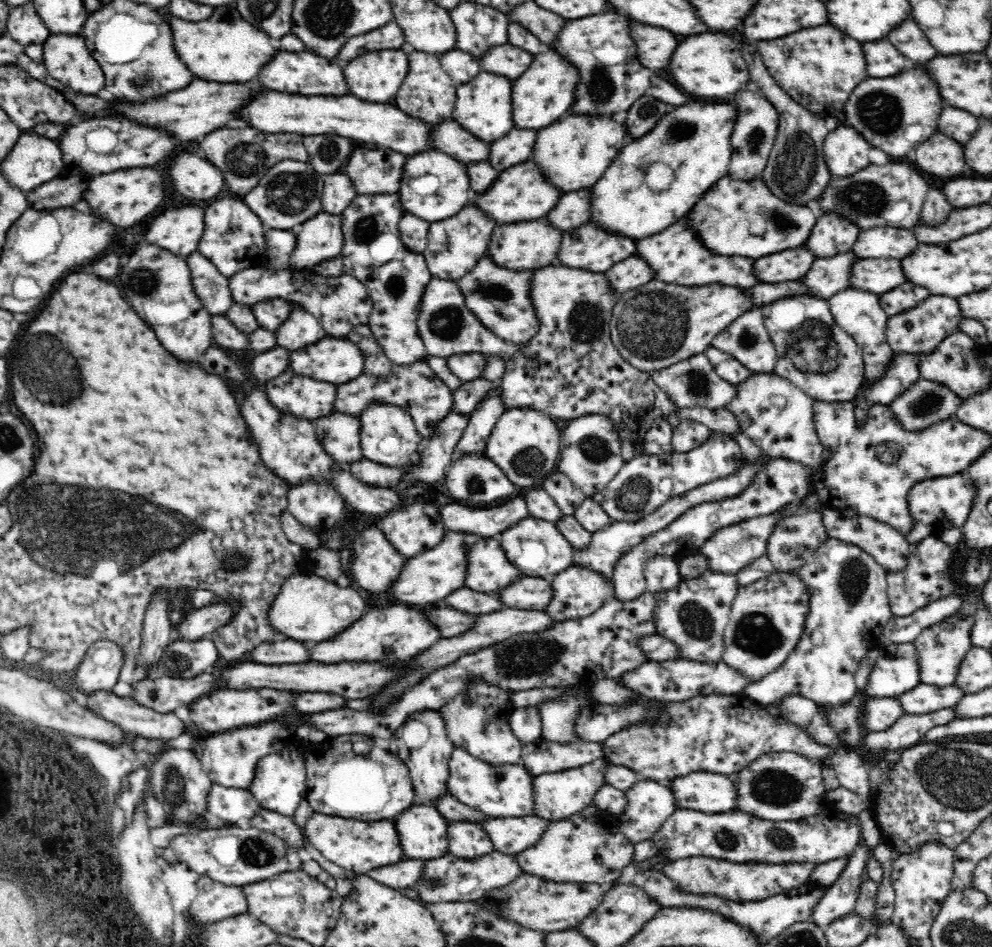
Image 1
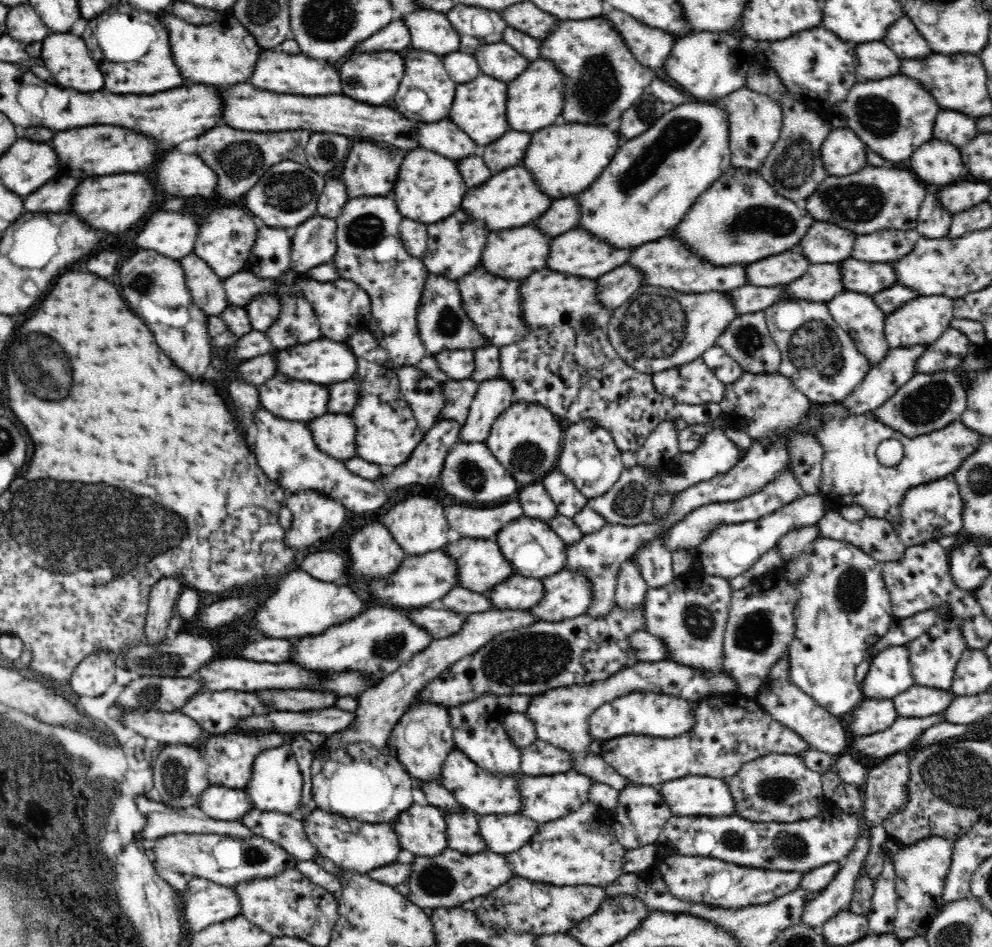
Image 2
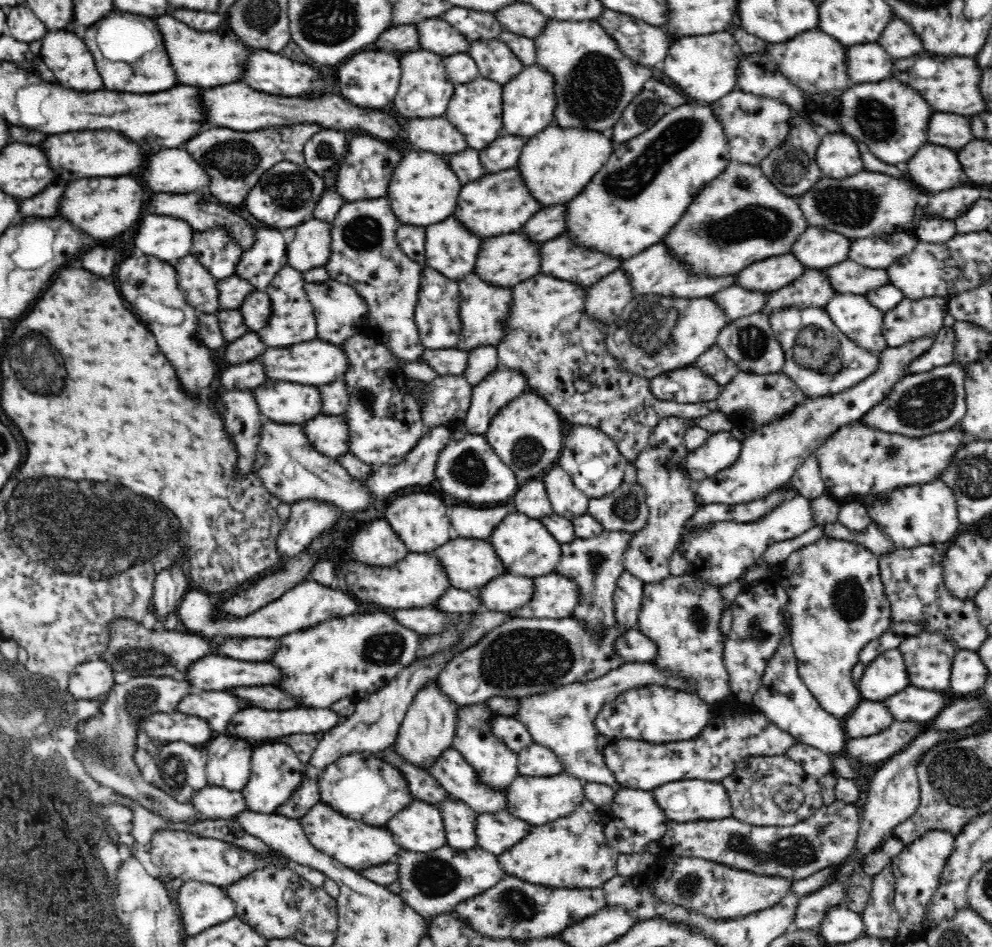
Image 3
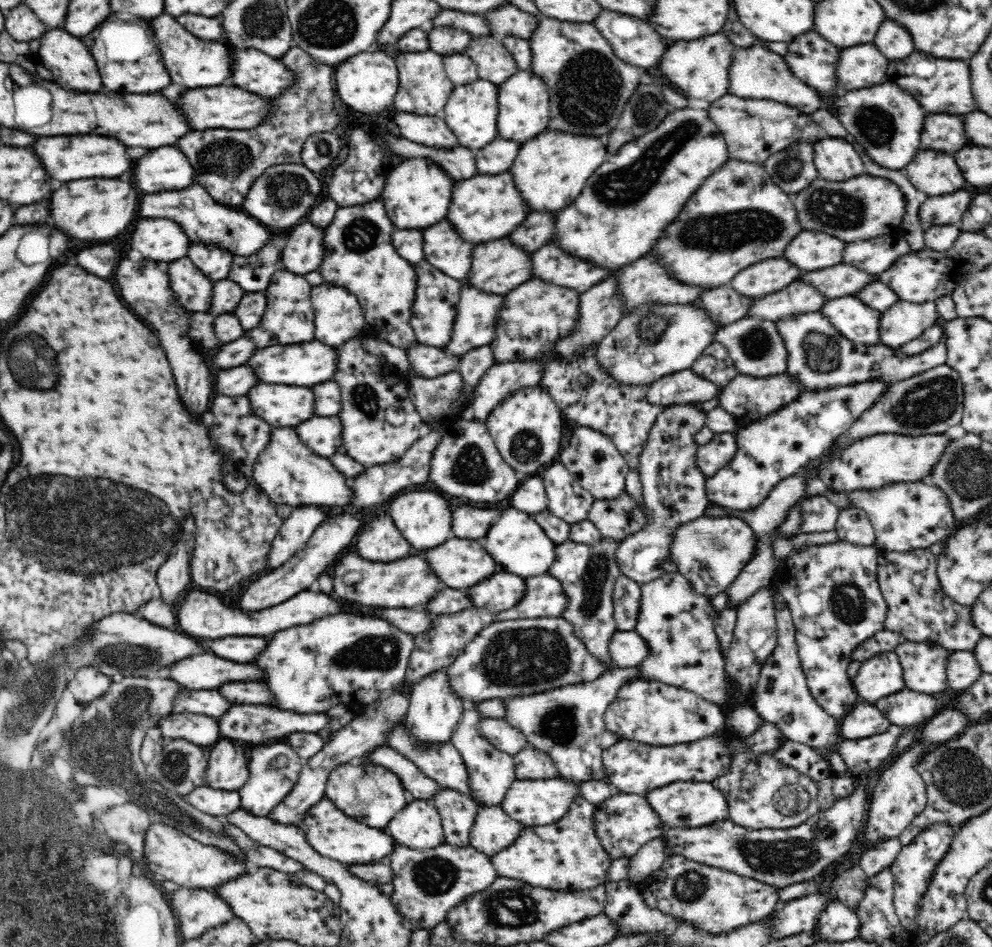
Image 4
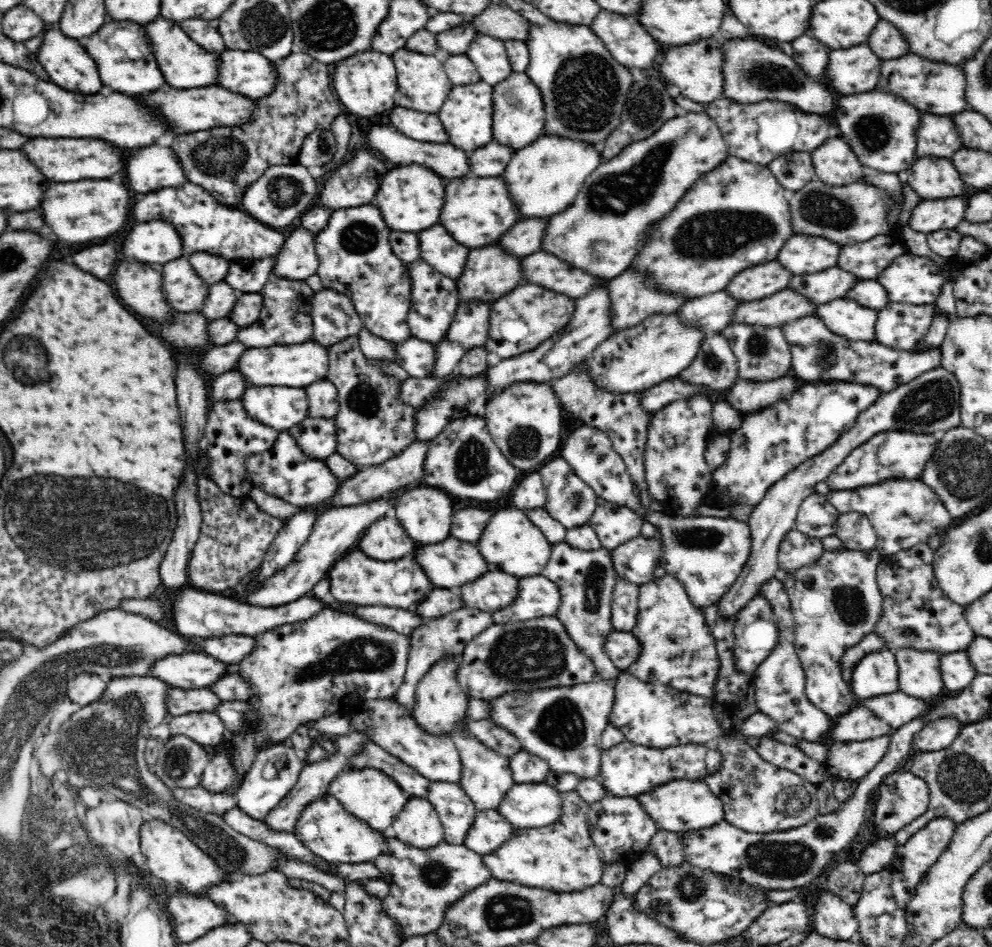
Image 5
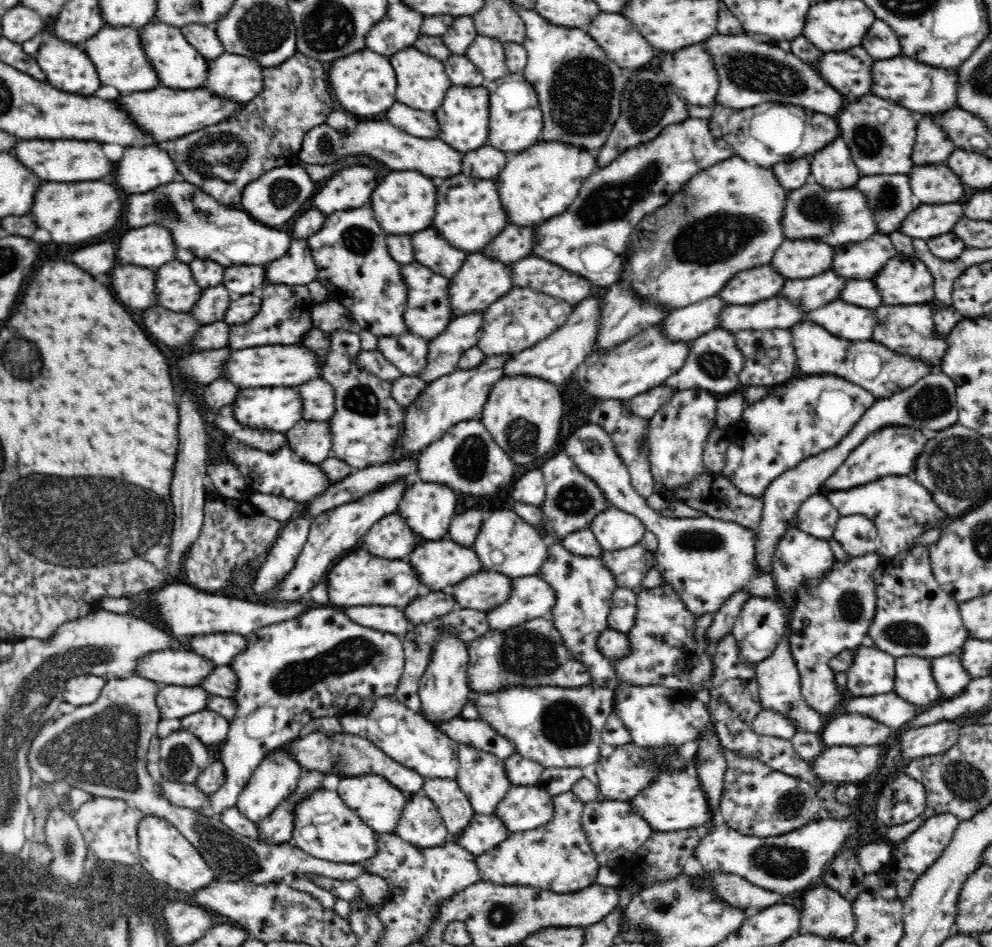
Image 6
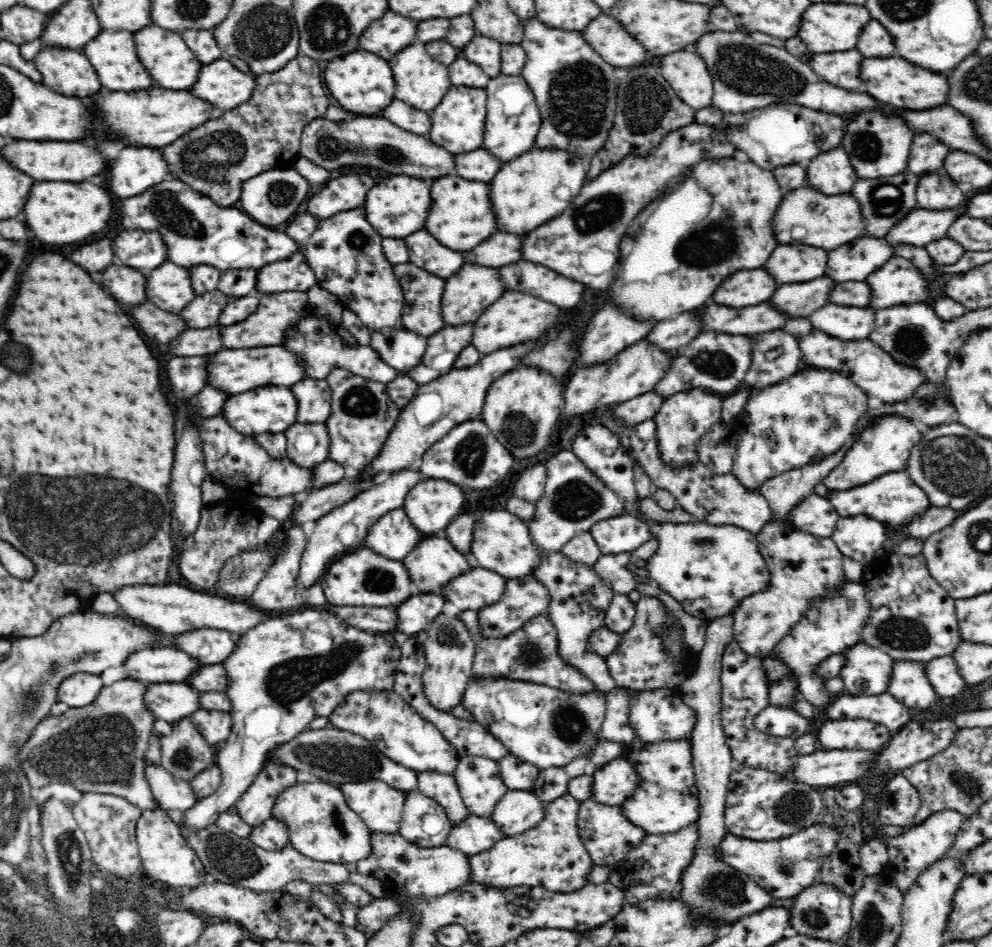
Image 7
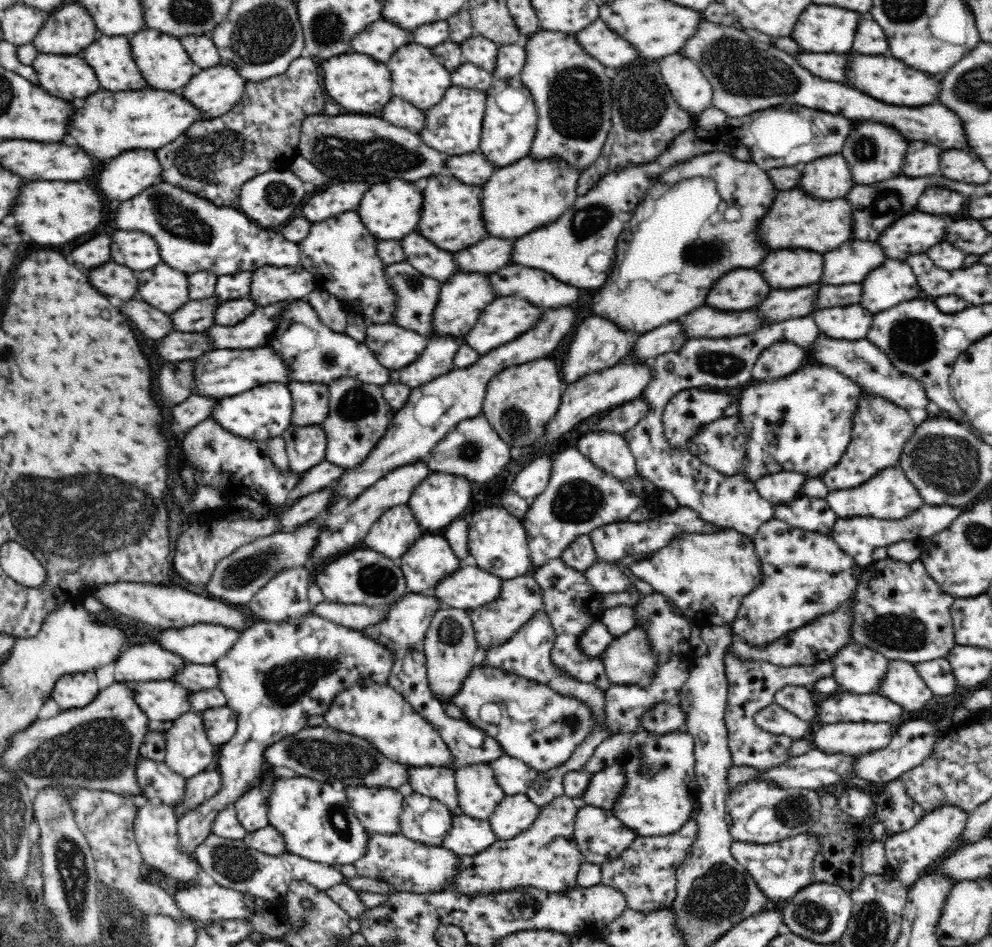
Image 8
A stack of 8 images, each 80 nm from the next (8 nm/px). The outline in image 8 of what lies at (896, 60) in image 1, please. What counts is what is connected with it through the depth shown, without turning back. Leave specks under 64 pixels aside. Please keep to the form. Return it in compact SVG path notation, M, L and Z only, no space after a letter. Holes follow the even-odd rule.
M800 54L798 64L808 68L814 76L820 76L824 80L836 80L846 84L846 54Z

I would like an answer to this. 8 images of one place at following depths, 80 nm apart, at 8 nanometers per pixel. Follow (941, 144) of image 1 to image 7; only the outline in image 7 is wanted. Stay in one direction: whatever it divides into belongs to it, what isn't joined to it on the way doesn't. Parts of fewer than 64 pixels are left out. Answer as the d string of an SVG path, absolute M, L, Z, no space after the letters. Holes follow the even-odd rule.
M944 171L920 176L915 207L920 209L956 208L964 202L964 192Z

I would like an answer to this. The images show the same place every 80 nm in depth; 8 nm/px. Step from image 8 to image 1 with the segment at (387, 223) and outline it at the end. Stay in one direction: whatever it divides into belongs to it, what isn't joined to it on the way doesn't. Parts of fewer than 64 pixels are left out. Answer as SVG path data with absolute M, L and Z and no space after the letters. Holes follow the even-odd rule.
M426 150L416 156L408 156L401 178L402 182L400 182L400 188L396 194L400 199L402 210L416 218L422 218L426 222L435 223L448 218L448 216L454 216L456 212L460 212L460 208L464 208L468 204L470 182L468 182L466 170L462 168L460 162L456 162L454 158L448 158L446 154L437 150ZM424 176L432 176L432 180L438 180L438 190L434 190L430 194L424 192L424 188L418 190L416 180L424 178Z

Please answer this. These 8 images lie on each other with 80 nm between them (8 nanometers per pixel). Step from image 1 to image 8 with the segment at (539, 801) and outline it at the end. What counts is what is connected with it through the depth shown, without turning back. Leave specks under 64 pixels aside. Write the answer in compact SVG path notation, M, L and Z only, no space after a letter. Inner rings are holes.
M525 794L505 796L487 818L496 840L508 840L530 828L538 807Z

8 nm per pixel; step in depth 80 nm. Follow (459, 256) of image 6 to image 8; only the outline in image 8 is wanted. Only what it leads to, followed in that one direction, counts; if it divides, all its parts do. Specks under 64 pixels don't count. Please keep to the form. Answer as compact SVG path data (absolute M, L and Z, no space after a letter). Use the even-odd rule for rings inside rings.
M408 234L399 243L404 248L404 260L424 276L444 283L457 273L454 256L450 252L436 248L432 242L422 240L422 236Z

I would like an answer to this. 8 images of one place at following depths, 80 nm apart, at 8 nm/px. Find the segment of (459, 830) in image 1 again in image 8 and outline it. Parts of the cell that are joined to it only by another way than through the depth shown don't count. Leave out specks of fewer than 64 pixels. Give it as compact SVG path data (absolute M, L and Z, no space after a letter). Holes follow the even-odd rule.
M406 767L406 782L410 784L413 792L438 799L442 804L448 805L453 815L462 815L458 807L455 772L452 768Z

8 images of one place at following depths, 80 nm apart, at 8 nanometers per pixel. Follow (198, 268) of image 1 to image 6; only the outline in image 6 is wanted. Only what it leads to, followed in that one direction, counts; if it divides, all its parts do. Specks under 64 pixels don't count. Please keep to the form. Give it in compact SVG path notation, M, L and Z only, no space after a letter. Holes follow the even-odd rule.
M170 260L156 270L156 304L177 313L188 313L203 290L196 285L189 264Z

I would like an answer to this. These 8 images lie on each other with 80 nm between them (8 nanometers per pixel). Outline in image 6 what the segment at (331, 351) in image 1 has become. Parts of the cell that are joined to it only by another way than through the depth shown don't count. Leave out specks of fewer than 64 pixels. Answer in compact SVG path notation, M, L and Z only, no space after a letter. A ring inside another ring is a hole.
M300 345L260 346L260 348L244 348L232 350L230 358L222 364L224 378L232 384L242 388L256 388L256 386L298 387L308 380L321 376L320 361L316 353Z

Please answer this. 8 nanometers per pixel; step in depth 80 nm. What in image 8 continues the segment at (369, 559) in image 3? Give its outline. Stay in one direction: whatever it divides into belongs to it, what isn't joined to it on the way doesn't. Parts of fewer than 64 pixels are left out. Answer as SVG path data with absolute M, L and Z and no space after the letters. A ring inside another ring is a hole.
M396 504L372 524L364 537L364 544L370 549L396 560L424 532L409 504Z

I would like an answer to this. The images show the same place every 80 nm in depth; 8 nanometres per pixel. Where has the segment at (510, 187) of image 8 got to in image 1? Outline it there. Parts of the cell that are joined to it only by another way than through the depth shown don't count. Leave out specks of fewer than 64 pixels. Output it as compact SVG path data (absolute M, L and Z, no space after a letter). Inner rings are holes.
M586 115L564 116L562 122L552 123L536 134L534 162L542 168L548 182L558 186L562 192L574 192L580 188L594 186L600 176L607 172L612 160L623 146L633 138L612 115L590 117Z

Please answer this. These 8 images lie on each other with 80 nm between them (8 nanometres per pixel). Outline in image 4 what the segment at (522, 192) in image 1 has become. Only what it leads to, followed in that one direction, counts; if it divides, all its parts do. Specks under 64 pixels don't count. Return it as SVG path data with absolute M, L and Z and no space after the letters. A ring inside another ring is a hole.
M504 172L498 176L474 176L452 184L452 202L446 214L446 220L460 234L460 238L470 244L482 244L508 236L528 214L520 192L514 186L512 174Z

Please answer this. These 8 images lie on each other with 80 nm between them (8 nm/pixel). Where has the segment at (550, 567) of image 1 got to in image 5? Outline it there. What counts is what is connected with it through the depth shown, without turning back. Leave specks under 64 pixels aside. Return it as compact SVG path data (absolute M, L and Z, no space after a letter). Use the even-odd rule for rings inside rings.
M521 509L500 510L496 512L490 522L486 524L478 548L480 554L488 560L490 570L504 571L506 574L517 576L519 579L528 576L540 575L542 568L550 558L552 543L545 534L530 519L525 516Z

